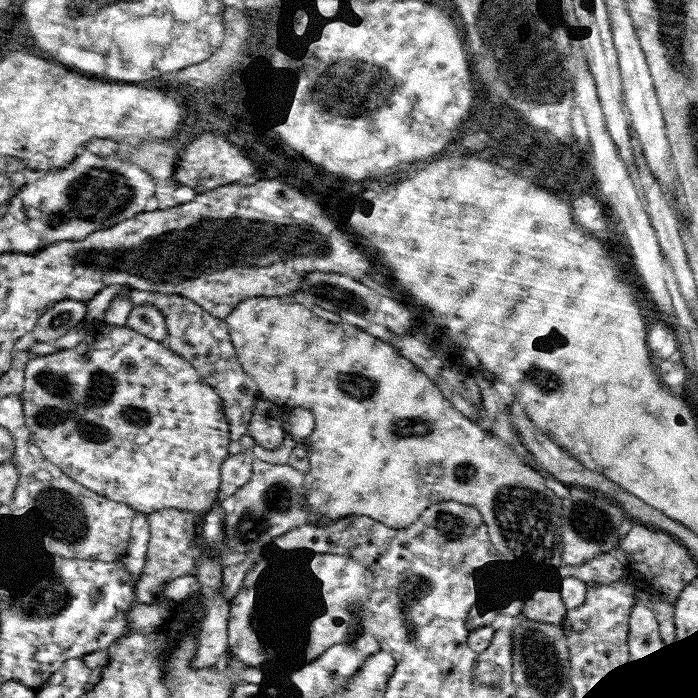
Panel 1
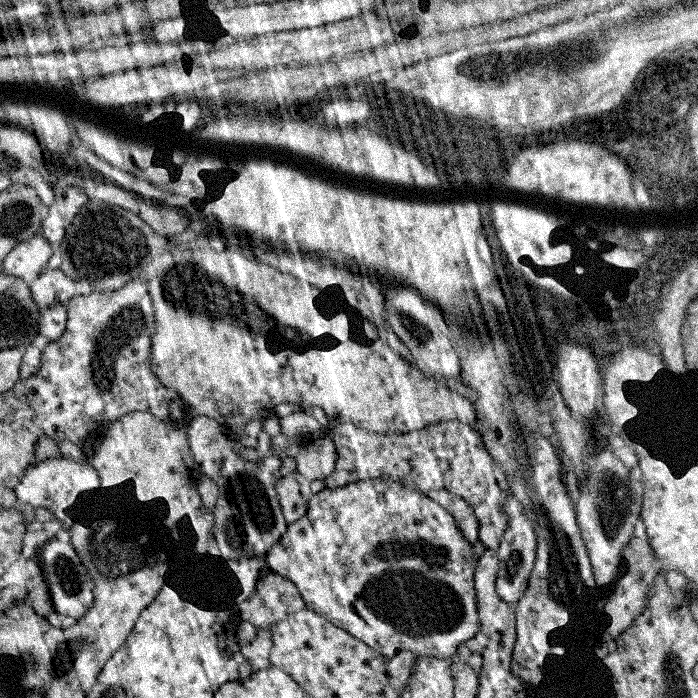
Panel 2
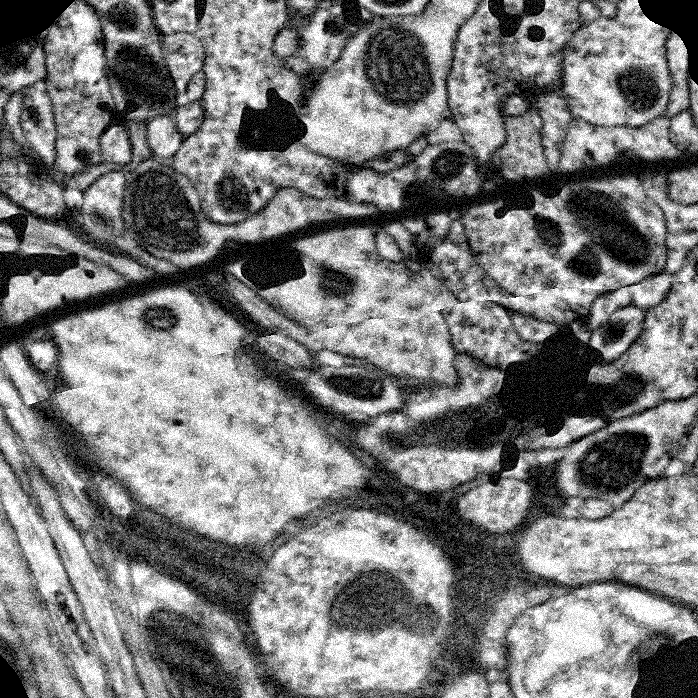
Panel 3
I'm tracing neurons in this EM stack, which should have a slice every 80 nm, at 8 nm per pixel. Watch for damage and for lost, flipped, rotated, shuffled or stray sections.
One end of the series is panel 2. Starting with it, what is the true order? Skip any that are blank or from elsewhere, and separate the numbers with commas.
2, 3, 1

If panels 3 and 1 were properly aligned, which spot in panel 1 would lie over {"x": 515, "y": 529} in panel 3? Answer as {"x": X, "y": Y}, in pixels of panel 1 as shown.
{"x": 191, "y": 143}

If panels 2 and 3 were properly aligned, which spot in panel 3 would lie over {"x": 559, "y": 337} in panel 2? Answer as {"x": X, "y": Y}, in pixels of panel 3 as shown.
{"x": 460, "y": 505}

